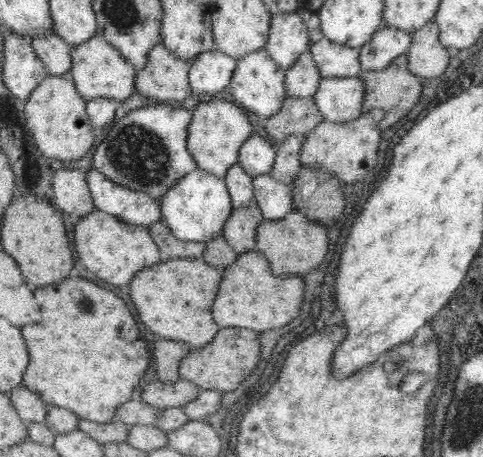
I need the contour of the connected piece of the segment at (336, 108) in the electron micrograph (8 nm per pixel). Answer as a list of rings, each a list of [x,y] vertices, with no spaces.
[[[322,77],[320,86],[317,87],[313,100],[320,115],[324,120],[330,122],[348,122],[360,117],[363,113],[363,102],[365,99],[365,88],[360,77]]]

